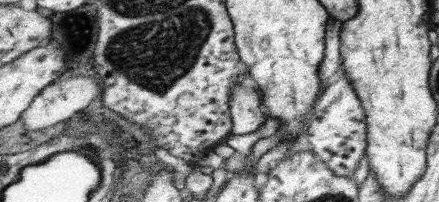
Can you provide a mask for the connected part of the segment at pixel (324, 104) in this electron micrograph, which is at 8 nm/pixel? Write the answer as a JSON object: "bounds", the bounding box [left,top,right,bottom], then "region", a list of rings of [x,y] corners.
{"bounds":[307,71,366,177],"region":[[[339,71],[339,76],[337,82],[324,89],[314,106],[315,112],[311,115],[307,132],[308,141],[312,151],[327,163],[327,167],[331,167],[331,171],[335,171],[335,175],[353,177],[366,146],[365,113],[344,72]]]}

